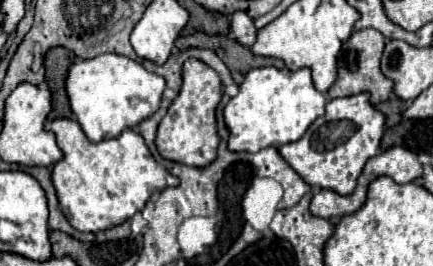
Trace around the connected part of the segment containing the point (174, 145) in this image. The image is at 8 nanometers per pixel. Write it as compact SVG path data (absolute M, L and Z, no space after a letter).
M199 60L185 62L183 86L179 90L179 96L169 106L157 130L159 154L167 160L187 164L193 168L209 166L217 158L217 146L221 140L217 134L217 116L215 116L221 96L223 96L221 78L217 76L215 70L209 70L209 66L205 66Z

